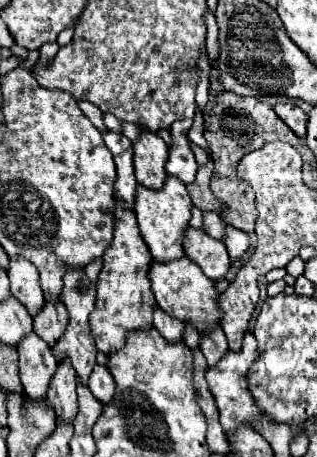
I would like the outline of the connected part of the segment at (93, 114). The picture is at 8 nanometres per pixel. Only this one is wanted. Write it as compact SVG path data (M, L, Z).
M79 102L79 108L83 110L83 114L93 122L93 126L95 126L101 134L107 132L107 128L105 128L105 124L103 124L103 112L99 112L99 108L97 108L95 104L91 104L91 102Z

